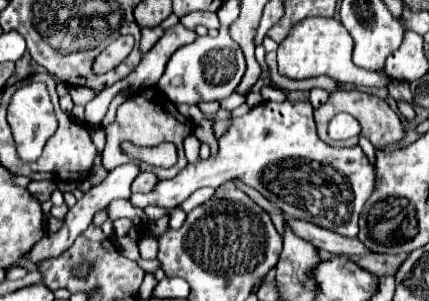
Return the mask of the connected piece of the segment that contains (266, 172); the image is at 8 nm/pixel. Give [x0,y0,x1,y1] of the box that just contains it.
[129,102,375,238]

